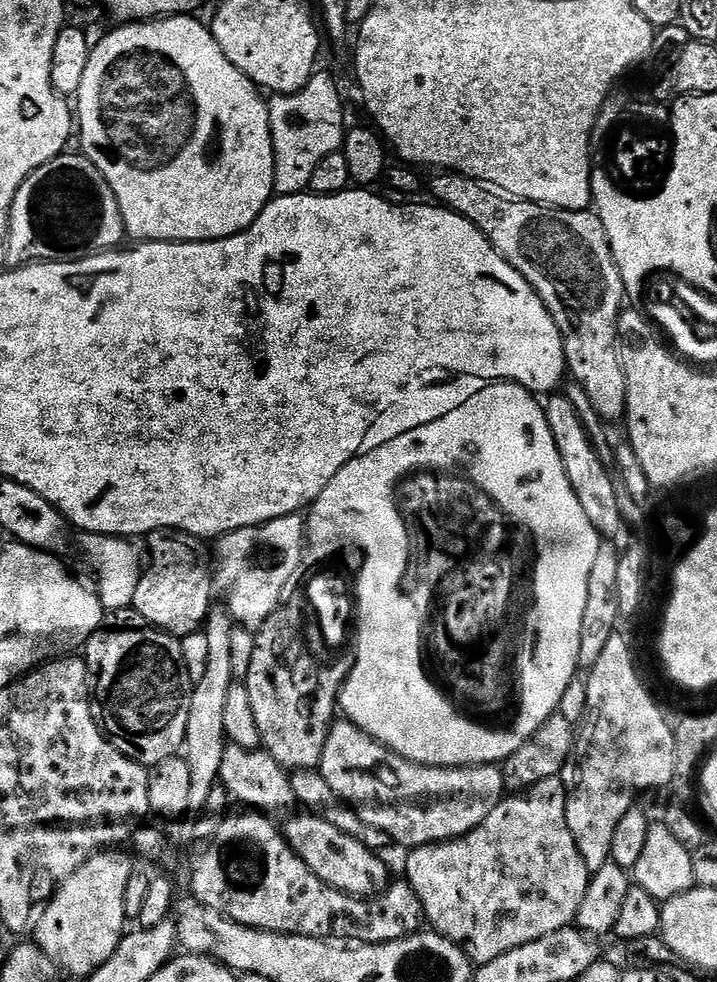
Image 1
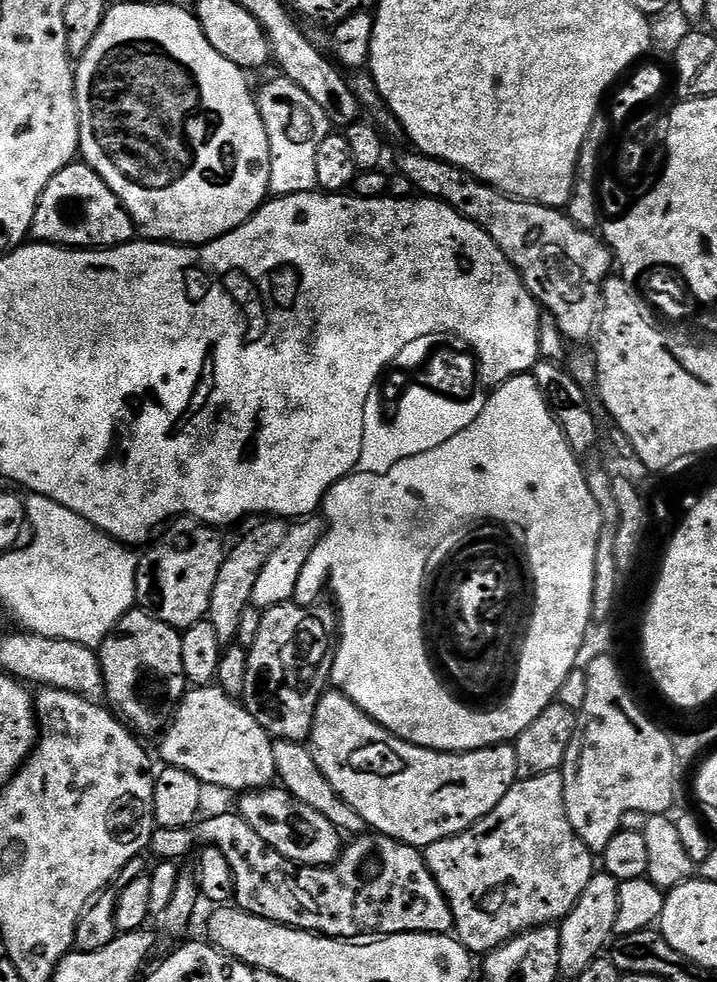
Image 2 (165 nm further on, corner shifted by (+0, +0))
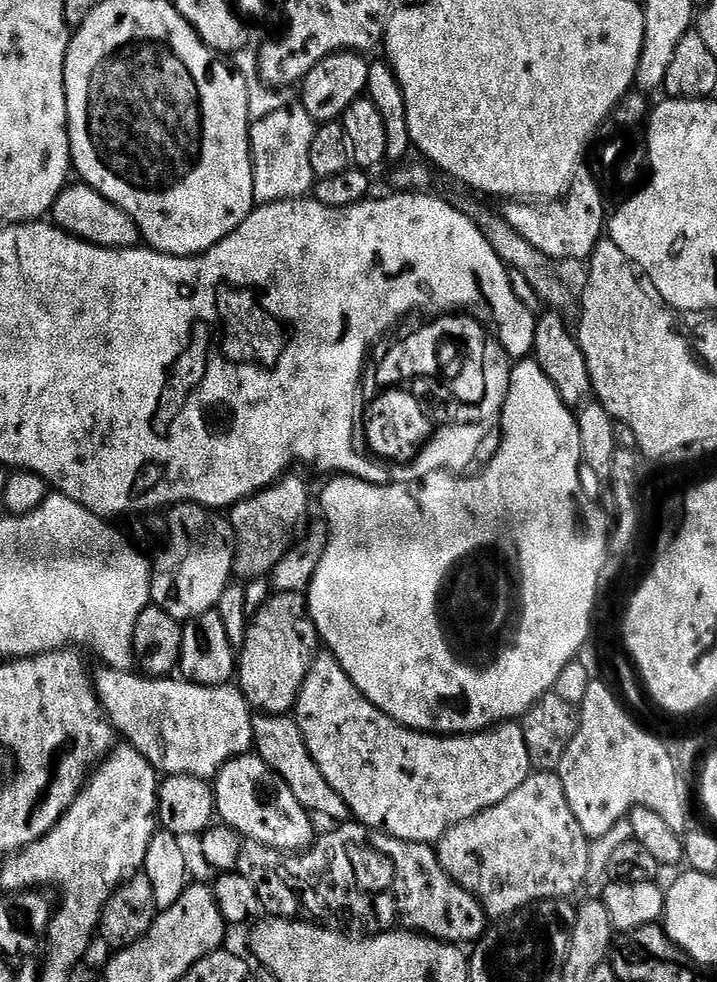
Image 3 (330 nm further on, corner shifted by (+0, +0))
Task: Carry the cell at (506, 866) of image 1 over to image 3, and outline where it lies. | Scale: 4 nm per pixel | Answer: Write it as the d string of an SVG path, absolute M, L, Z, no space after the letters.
M552 770L533 771L532 775L526 778L526 782L522 782L522 786L518 786L518 790L514 790L514 794L510 794L510 798L502 798L502 802L482 810L474 818L466 818L462 822L450 826L450 830L446 830L446 834L435 845L435 850L436 857L440 859L440 864L446 870L446 874L450 874L452 880L457 880L466 891L476 897L489 917L507 918L513 916L514 913L521 912L523 908L536 903L537 900L562 900L575 897L575 892L588 880L590 841L588 835L582 830L582 826L578 826L578 818L574 818L574 810L570 810L570 802L566 802L566 790L562 786L559 775Z

